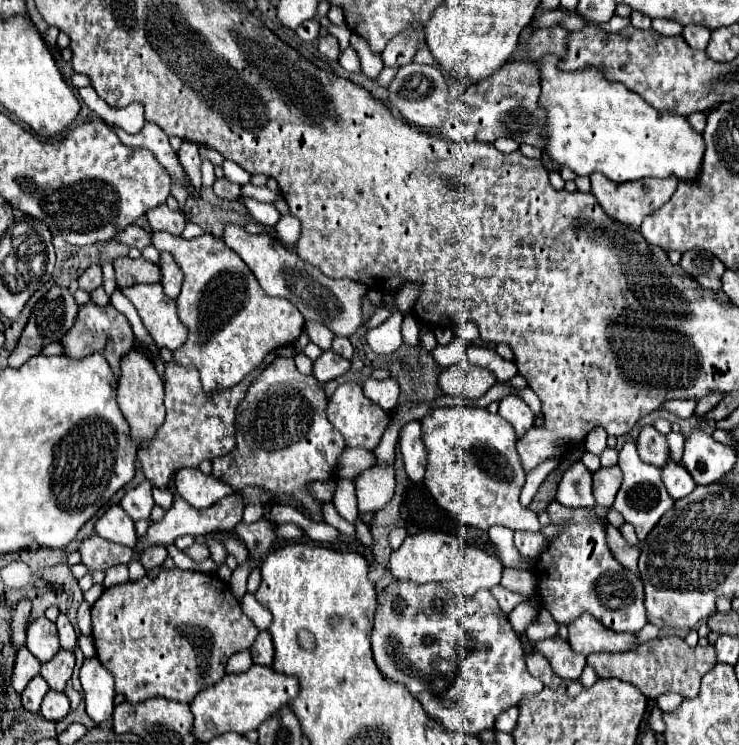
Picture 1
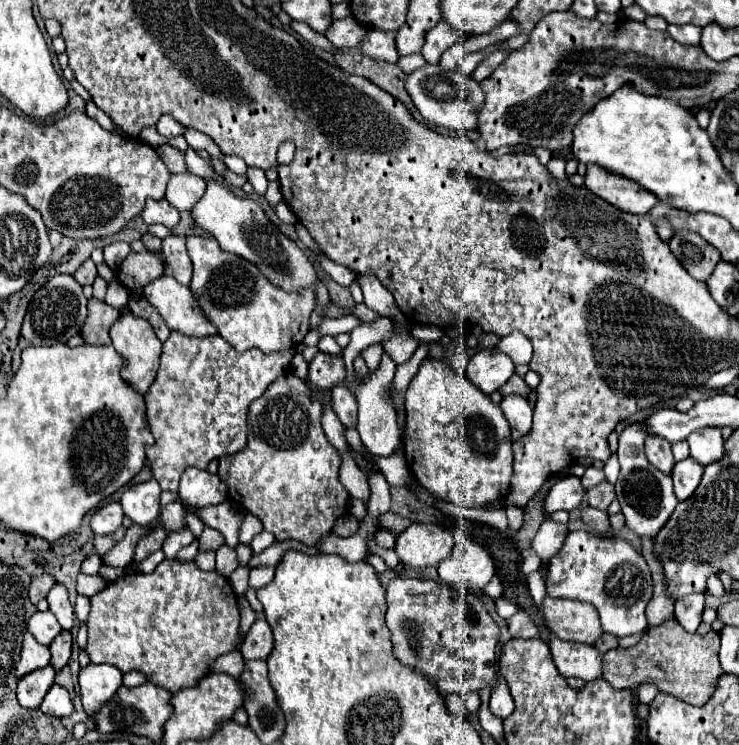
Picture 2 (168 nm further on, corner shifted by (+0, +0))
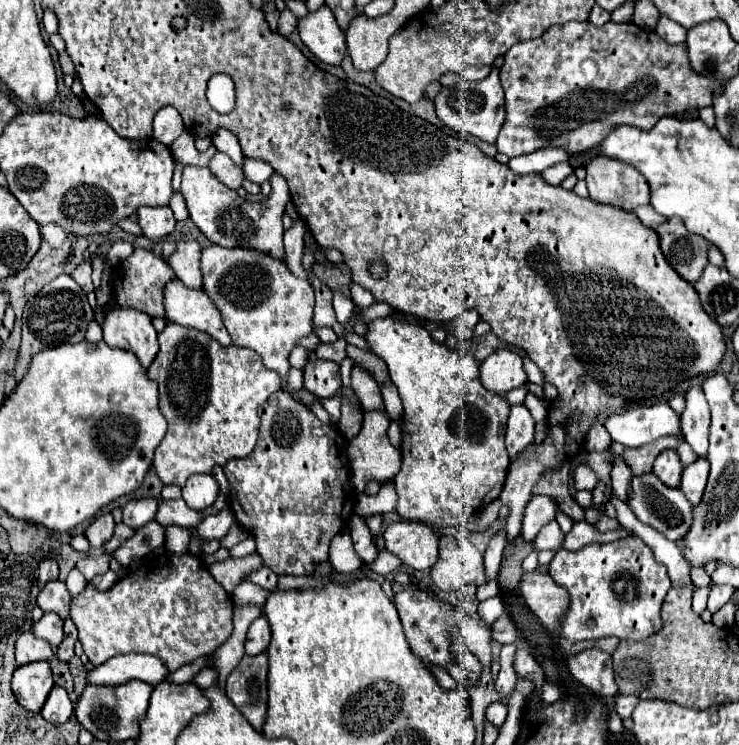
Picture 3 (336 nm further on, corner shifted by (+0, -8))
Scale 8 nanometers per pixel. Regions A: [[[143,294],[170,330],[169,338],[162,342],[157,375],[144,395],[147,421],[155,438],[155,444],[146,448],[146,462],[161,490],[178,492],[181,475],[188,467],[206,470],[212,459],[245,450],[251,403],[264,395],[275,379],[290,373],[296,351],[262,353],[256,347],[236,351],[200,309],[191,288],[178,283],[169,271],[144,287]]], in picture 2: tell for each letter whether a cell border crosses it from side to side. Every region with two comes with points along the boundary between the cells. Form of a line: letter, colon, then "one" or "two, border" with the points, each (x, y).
A: two, border (170, 330), (177, 329), (195, 337), (218, 334)

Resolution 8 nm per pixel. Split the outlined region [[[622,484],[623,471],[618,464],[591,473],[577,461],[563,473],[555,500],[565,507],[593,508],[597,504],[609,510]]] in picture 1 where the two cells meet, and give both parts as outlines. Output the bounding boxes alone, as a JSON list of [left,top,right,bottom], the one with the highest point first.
[[555,463,593,508],[593,464,623,509]]

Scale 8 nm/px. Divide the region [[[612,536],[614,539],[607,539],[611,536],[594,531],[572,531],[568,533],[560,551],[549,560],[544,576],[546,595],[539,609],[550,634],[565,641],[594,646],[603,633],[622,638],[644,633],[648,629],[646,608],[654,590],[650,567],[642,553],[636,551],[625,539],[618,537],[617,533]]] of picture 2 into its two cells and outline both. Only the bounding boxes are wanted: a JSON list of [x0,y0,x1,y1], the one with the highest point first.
[[544,530,654,638],[539,594,604,646]]

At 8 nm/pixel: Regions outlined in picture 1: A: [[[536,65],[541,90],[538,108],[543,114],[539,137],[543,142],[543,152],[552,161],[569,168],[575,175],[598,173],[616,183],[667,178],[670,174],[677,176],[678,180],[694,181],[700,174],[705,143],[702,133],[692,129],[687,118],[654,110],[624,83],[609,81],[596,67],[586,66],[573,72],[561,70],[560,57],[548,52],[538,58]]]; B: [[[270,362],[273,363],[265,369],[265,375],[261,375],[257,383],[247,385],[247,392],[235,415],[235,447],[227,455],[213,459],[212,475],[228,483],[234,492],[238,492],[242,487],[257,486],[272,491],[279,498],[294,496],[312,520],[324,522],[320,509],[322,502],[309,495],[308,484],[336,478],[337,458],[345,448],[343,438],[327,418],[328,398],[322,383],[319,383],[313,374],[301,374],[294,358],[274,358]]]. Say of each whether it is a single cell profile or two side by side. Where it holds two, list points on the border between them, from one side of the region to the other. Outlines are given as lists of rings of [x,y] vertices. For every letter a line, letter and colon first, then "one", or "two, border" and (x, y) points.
A: one
B: one

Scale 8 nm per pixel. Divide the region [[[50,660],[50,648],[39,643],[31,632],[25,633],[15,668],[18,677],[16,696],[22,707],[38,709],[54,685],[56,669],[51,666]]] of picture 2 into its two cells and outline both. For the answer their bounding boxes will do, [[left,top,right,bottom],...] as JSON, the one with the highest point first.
[[15,632,50,678],[16,664,56,709]]

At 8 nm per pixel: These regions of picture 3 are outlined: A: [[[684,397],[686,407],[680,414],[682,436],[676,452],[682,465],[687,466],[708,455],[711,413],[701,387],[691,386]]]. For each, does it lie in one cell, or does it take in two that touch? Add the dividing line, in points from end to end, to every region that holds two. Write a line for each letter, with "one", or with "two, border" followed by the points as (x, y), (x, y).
A: two, border (681, 439), (689, 445), (698, 457)

